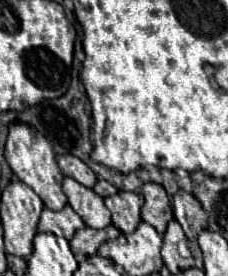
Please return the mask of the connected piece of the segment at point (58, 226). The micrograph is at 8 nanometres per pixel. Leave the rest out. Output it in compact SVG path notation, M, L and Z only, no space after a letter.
M64 206L58 212L44 208L40 214L38 232L52 232L56 236L64 236L66 240L70 240L74 236L74 232L80 230L82 226L84 226L82 218L70 206Z

